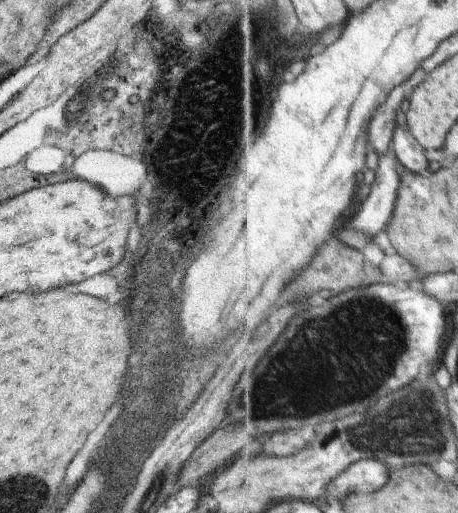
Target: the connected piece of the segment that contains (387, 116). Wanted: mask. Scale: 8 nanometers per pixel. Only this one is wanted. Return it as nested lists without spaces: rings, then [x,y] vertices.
[[[418,69],[410,82],[401,84],[394,90],[394,96],[390,94],[389,99],[375,113],[373,122],[369,129],[369,141],[376,150],[379,158],[390,150],[395,134],[396,116],[402,110],[404,102],[408,102],[410,94],[418,88],[428,76],[426,69]]]

